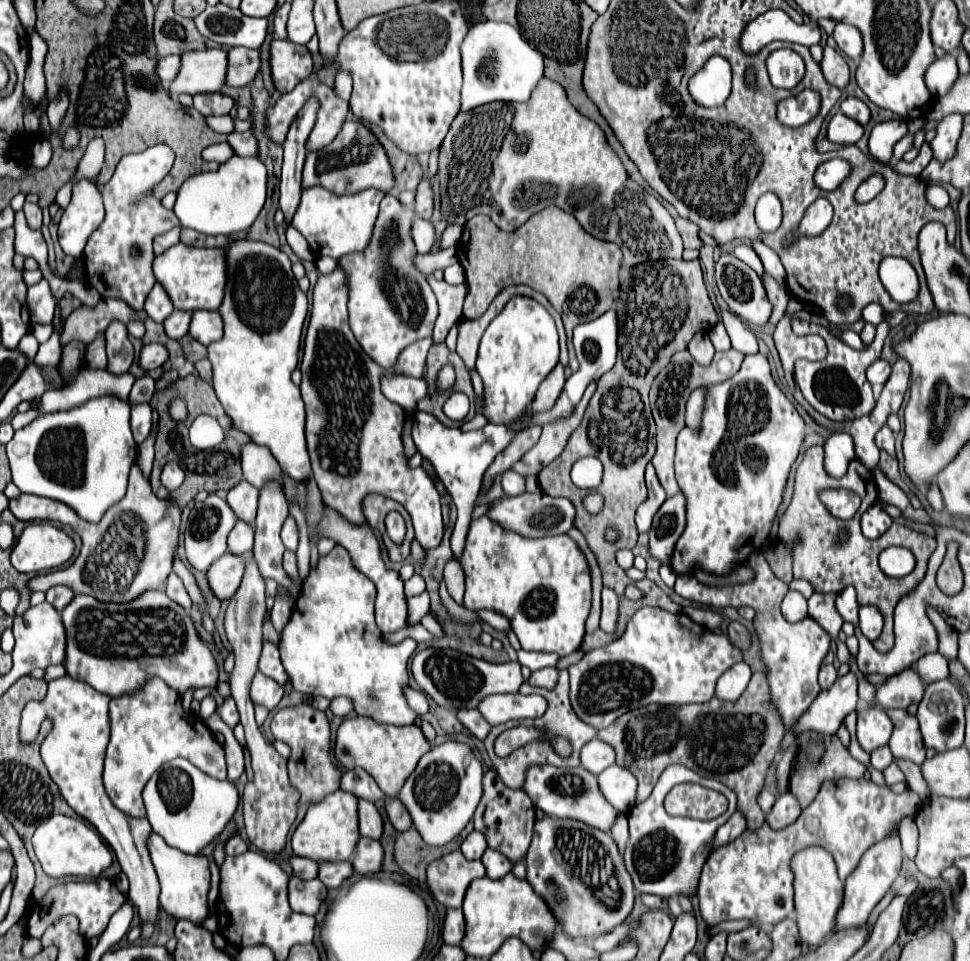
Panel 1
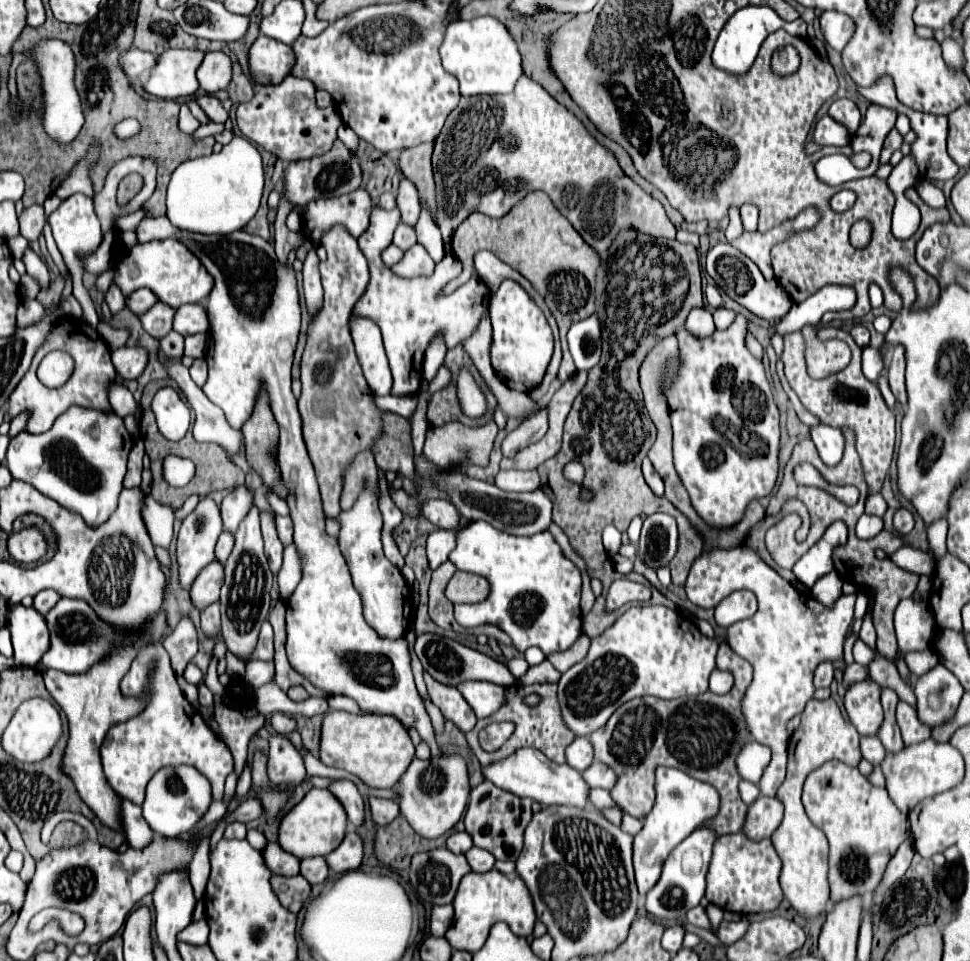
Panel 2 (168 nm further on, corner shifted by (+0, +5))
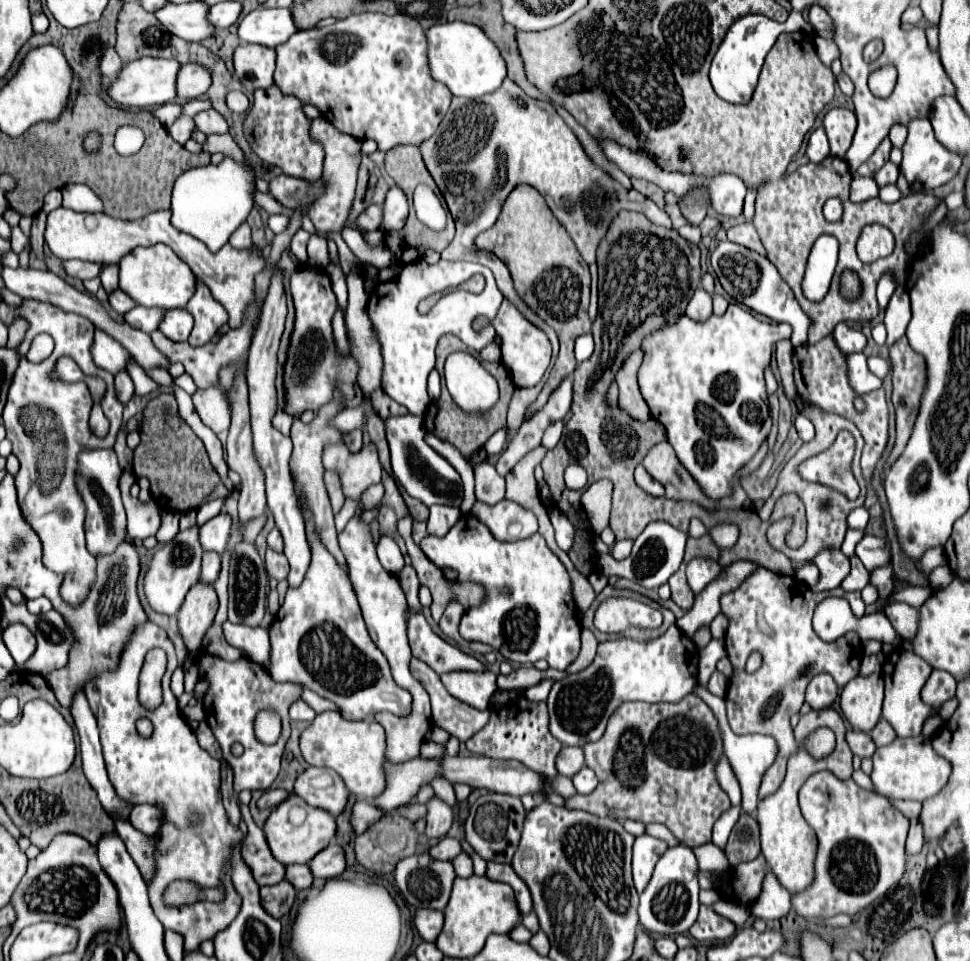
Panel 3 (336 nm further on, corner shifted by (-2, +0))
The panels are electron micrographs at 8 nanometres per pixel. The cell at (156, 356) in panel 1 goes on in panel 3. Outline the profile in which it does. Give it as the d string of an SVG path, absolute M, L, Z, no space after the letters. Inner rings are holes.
M120 371L116 375L116 395L122 403L128 403L128 399L134 395L134 383L132 383L132 377L128 375L128 371Z

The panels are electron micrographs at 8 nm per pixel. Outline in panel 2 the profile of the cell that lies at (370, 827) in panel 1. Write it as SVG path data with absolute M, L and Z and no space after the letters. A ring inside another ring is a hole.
M332 780L328 790L344 806L348 822L354 826L360 826L364 820L364 802L362 802L362 796L360 796L356 784L352 780Z

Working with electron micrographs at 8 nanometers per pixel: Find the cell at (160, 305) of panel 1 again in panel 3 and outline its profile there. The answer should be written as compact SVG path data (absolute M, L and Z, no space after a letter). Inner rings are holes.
M116 289L116 291L110 295L110 305L112 305L112 309L114 309L116 313L124 315L124 313L128 313L128 311L136 305L136 301L134 301L132 297L128 297L124 291Z

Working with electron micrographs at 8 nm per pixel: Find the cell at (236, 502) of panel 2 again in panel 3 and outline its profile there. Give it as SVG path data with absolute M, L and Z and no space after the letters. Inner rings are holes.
M220 513L214 519L210 519L208 523L204 523L200 527L200 543L204 547L204 551L216 551L216 553L224 553L228 539L230 539L230 531L232 531L232 517L228 513Z

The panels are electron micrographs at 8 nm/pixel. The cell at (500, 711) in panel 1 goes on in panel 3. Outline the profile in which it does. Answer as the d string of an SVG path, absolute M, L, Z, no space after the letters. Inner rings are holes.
M454 671L454 673L442 675L440 679L450 695L480 711L490 709L490 701L498 689L496 675L492 671L486 671L486 673Z

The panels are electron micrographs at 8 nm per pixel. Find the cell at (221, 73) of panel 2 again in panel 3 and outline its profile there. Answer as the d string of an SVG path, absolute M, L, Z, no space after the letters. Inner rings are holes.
M188 63L178 73L178 99L198 99L200 95L208 93L210 85L212 75L208 75L208 69L200 63Z

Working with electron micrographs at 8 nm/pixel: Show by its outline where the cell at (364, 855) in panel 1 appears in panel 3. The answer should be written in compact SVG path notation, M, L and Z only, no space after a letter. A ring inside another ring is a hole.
M330 843L326 849L322 849L316 859L310 861L312 873L316 877L324 877L324 879L332 879L344 873L346 869L346 855L344 849L338 843Z

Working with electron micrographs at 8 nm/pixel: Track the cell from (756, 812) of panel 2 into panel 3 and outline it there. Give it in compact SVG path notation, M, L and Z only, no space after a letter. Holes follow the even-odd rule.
M740 815L724 851L732 867L760 855L760 825L752 815Z

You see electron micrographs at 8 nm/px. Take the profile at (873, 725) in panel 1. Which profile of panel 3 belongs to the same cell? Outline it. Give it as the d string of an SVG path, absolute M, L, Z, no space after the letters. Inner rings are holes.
M872 673L870 677L854 677L846 683L840 693L840 707L856 731L870 733L882 715L882 699L884 681L880 673Z

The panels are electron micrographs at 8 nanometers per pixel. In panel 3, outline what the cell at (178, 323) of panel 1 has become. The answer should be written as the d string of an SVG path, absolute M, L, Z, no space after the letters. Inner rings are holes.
M134 307L132 311L128 311L124 315L126 323L132 327L132 329L140 329L144 333L152 333L160 327L160 319L164 319L164 311L162 309L146 309L146 307Z

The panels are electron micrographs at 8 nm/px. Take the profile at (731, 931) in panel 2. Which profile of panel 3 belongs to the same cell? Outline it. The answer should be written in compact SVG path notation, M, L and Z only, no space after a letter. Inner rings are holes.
M700 905L700 915L690 927L690 935L698 941L726 941L736 933L736 925L720 917L712 907Z

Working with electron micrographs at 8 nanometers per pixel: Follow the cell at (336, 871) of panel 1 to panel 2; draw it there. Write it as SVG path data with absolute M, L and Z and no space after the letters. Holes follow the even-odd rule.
M322 856L300 860L300 876L304 876L310 884L324 882L328 878L328 866Z

